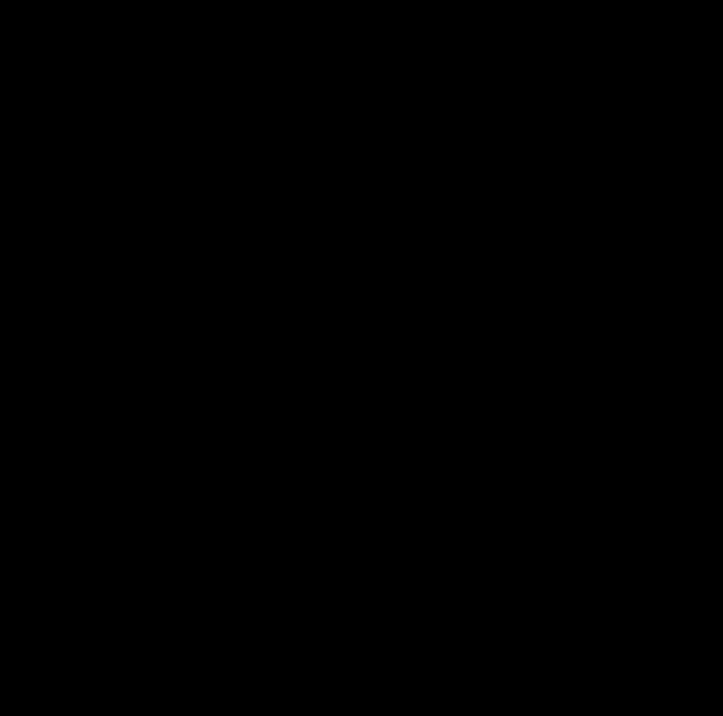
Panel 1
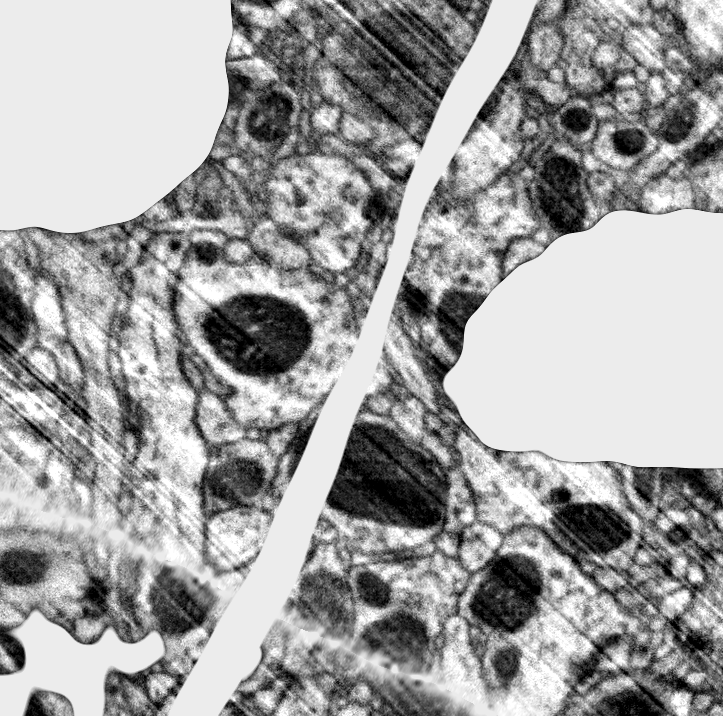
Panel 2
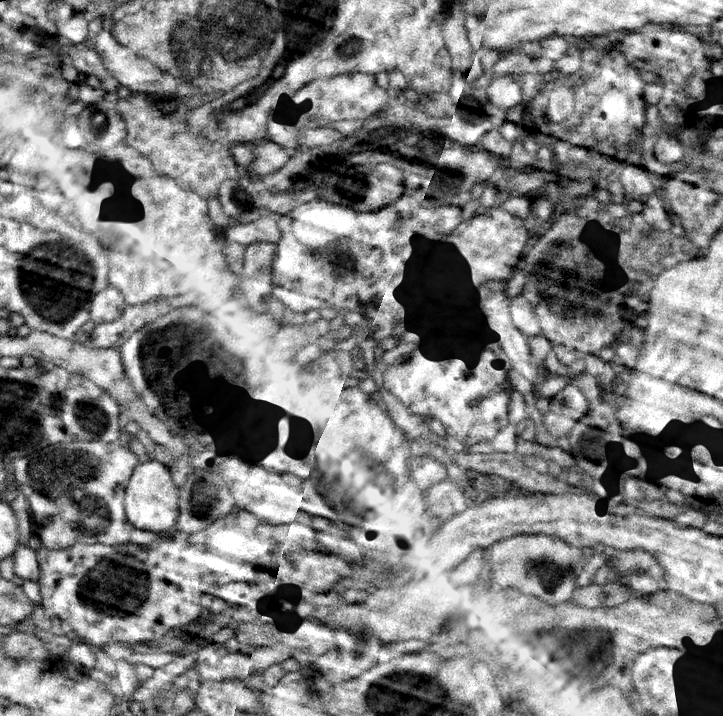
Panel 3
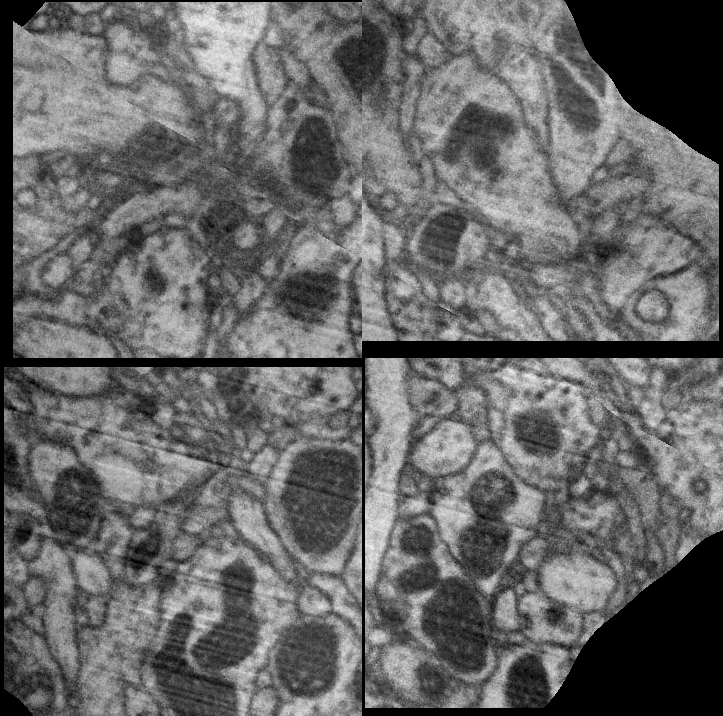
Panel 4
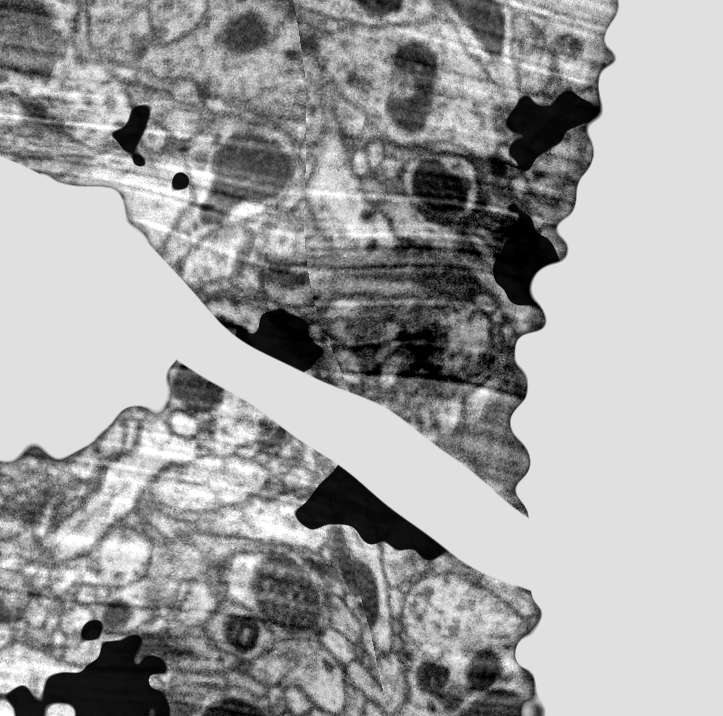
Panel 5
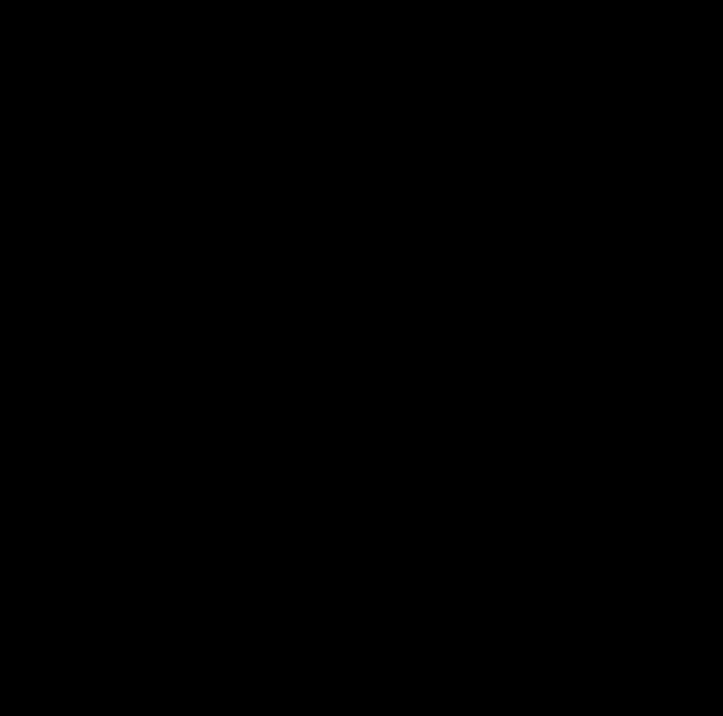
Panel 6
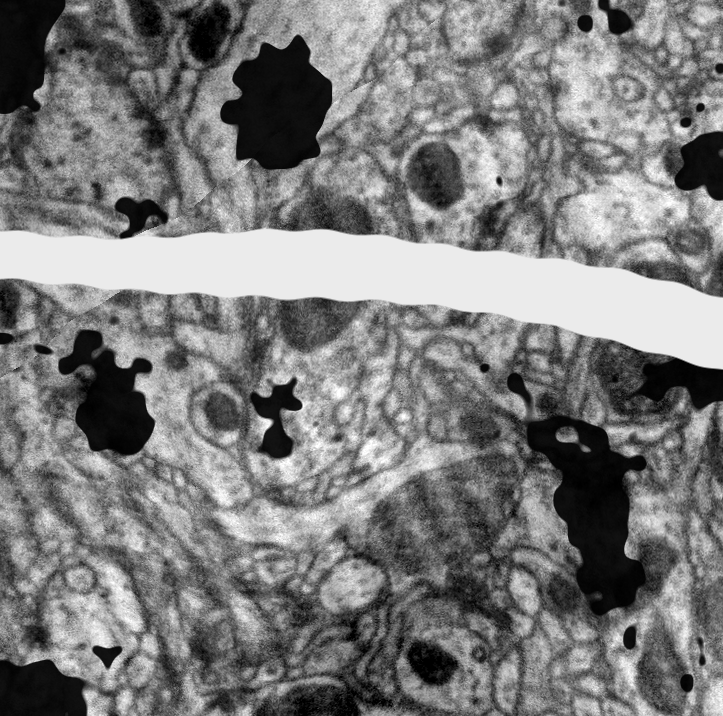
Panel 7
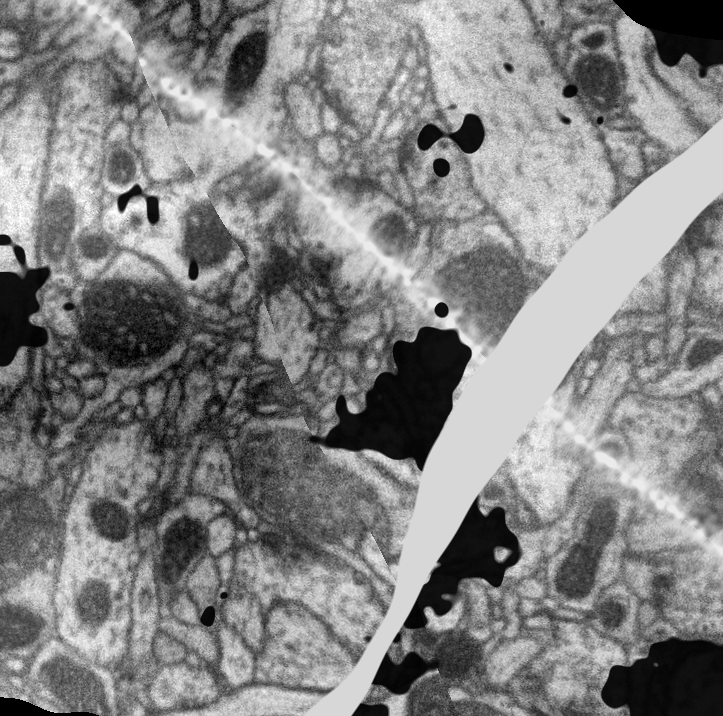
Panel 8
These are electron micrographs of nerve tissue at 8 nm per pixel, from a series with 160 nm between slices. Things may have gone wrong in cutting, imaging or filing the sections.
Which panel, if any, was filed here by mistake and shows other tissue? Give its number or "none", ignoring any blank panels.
none

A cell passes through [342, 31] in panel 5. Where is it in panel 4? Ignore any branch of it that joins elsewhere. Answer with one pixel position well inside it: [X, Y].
[468, 123]

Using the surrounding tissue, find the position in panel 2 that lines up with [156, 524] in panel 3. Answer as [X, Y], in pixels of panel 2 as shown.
[210, 537]

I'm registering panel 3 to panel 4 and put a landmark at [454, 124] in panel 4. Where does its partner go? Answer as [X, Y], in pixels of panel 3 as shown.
[443, 685]

